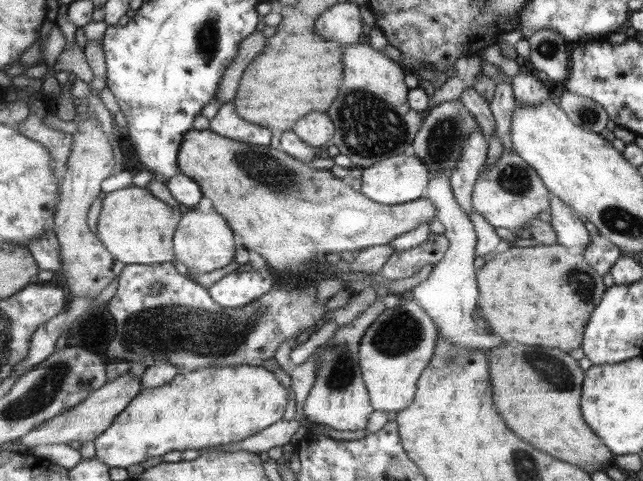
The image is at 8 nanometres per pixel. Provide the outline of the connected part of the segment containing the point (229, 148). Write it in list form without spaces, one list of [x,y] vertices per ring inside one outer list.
[[[210,129],[189,130],[180,145],[178,156],[178,172],[195,179],[203,187],[204,194],[208,194],[214,202],[214,211],[231,222],[232,230],[242,236],[243,244],[249,251],[257,252],[264,258],[277,280],[307,282],[304,270],[308,270],[320,254],[325,258],[326,254],[338,254],[345,250],[355,253],[366,247],[386,245],[394,238],[416,230],[424,222],[430,224],[437,216],[435,204],[426,196],[404,204],[383,205],[356,192],[350,185],[346,186],[344,180],[334,178],[328,169],[314,170],[310,164],[306,166],[280,150],[226,138]]]

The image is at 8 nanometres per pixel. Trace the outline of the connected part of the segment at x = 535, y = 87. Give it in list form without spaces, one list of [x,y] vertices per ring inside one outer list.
[[[522,67],[518,75],[512,76],[512,88],[515,99],[523,106],[540,104],[550,99],[550,84],[538,78],[535,72],[528,73]]]

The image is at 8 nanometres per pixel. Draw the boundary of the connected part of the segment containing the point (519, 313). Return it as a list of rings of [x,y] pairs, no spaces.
[[[558,243],[502,248],[486,258],[486,263],[477,272],[477,279],[481,288],[480,308],[484,310],[492,330],[496,330],[496,334],[502,340],[518,342],[526,346],[560,348],[568,352],[582,344],[582,332],[590,320],[590,312],[596,308],[607,290],[603,277],[596,272],[595,267],[584,255],[571,254],[567,246]]]

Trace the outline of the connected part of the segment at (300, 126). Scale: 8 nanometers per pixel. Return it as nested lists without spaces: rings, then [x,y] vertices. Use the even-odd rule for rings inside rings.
[[[314,112],[307,114],[308,118],[301,118],[293,131],[308,146],[322,146],[328,144],[330,138],[335,136],[335,123],[328,113]]]

